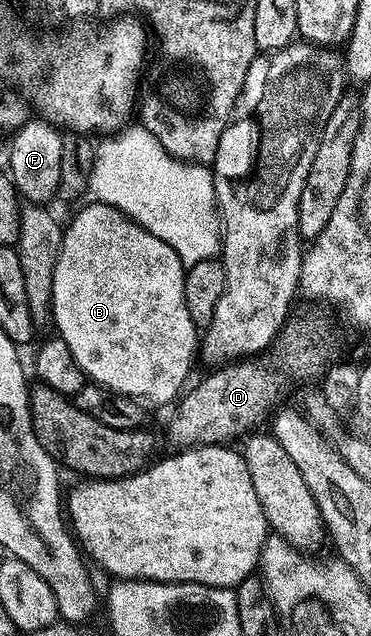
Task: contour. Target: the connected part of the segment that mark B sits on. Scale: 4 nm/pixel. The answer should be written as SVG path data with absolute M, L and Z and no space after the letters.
M91 201L89 205L71 220L70 226L68 222L65 227L62 247L56 260L56 272L52 276L50 305L52 315L54 314L54 326L58 329L55 330L57 337L62 338L64 344L68 344L68 352L72 352L76 364L87 379L91 383L97 384L101 389L115 396L125 396L135 400L147 398L150 402L172 401L171 403L173 403L183 393L184 387L187 385L186 377L190 374L190 365L193 364L194 353L198 350L198 334L200 334L199 327L194 325L192 316L188 316L188 304L184 304L184 280L187 267L182 265L182 261L176 256L173 248L164 244L164 240L160 240L160 236L152 236L152 232L148 232L143 226L136 224L126 214L121 214L111 206L105 206L103 202Z

